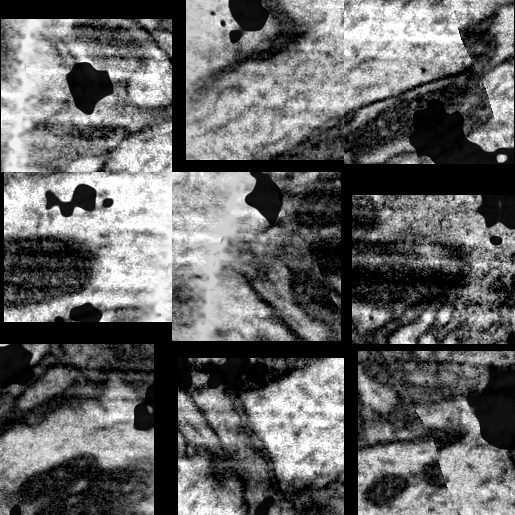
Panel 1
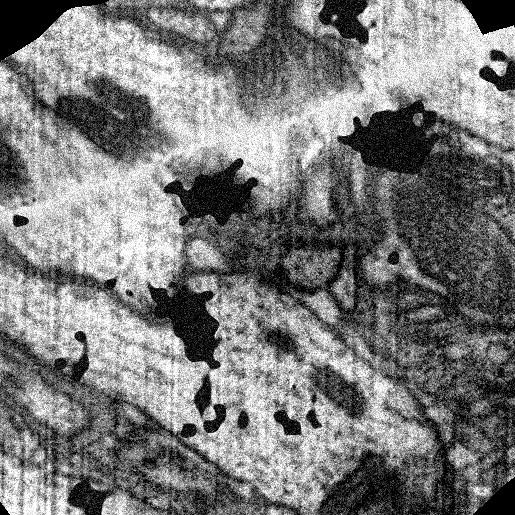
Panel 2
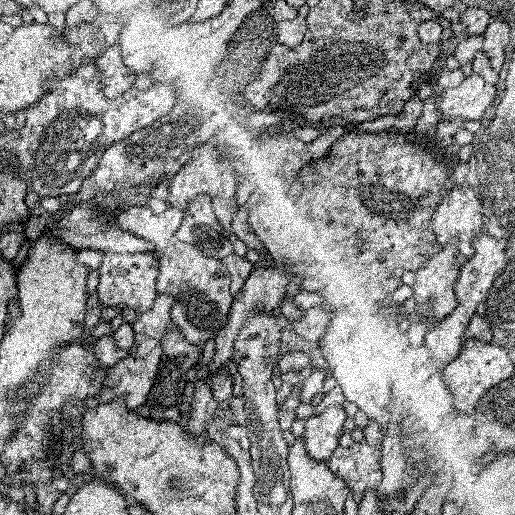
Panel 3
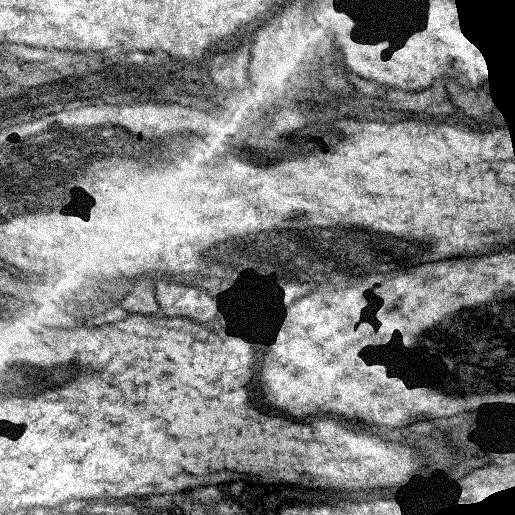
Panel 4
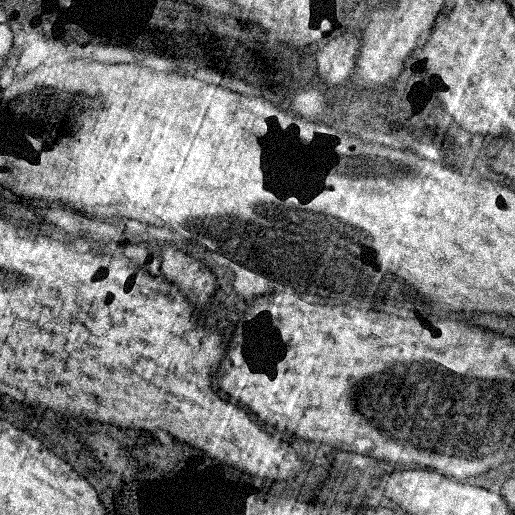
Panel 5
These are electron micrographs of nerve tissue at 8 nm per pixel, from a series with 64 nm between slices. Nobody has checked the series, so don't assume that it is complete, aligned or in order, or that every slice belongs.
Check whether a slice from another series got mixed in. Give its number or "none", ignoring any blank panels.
3

